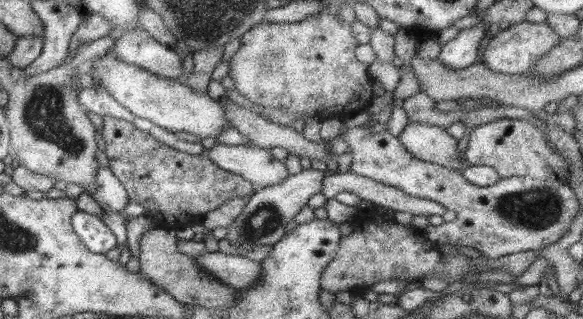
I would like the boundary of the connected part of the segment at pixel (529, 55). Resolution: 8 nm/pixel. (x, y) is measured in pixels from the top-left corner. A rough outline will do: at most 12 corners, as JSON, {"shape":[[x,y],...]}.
{"shape":[[546,23],[503,25],[482,53],[494,73],[530,74],[558,43]]}

